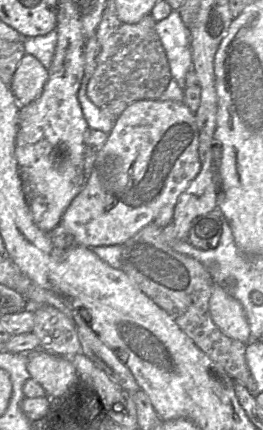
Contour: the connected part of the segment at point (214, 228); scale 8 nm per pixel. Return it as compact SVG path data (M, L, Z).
M210 212L194 219L188 241L195 248L212 250L219 245L222 234L222 219Z

